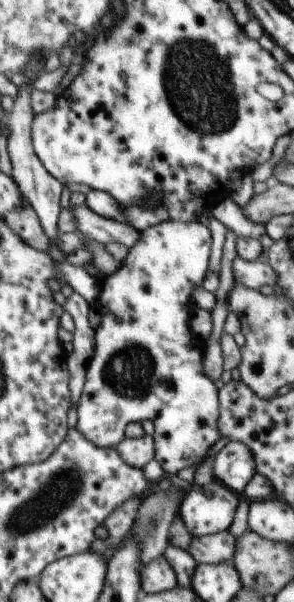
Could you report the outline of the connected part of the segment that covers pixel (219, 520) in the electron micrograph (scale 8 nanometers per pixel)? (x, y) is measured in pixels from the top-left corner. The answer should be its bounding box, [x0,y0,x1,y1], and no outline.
[180,481,239,537]

